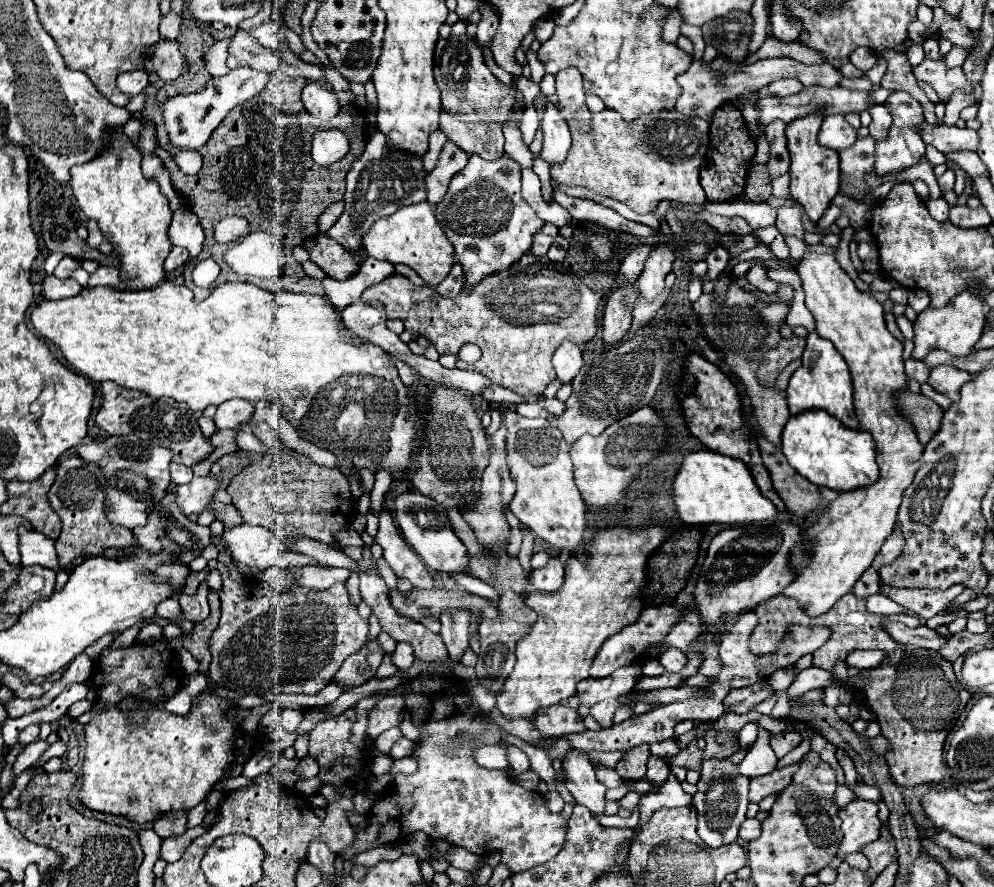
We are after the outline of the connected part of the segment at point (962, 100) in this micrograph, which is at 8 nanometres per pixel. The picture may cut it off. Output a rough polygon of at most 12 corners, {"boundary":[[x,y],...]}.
{"boundary":[[955,92],[947,102],[945,122],[957,122],[959,112],[977,104],[975,92]]}

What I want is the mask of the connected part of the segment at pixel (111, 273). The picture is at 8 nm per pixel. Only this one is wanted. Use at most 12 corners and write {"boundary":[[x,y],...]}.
{"boundary":[[99,266],[91,274],[89,286],[123,288],[119,270]]}

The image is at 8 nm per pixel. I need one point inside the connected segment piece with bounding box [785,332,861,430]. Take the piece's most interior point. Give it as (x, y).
(823, 382)

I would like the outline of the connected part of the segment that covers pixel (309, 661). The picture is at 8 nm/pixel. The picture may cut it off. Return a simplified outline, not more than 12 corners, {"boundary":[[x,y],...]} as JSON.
{"boundary":[[233,580],[205,676],[315,696],[367,640],[343,582]]}

